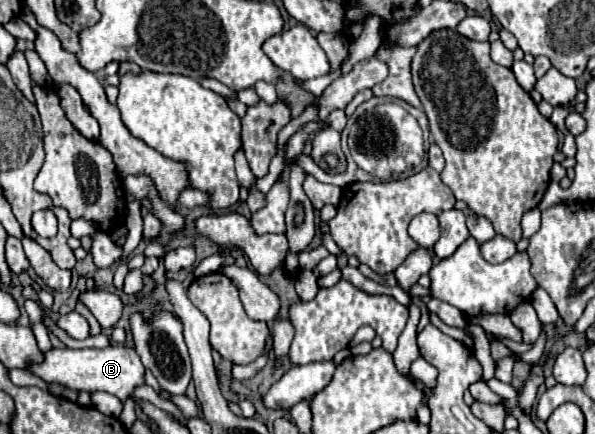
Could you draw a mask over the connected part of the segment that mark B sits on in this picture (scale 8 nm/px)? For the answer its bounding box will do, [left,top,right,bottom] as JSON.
[26,344,144,402]

